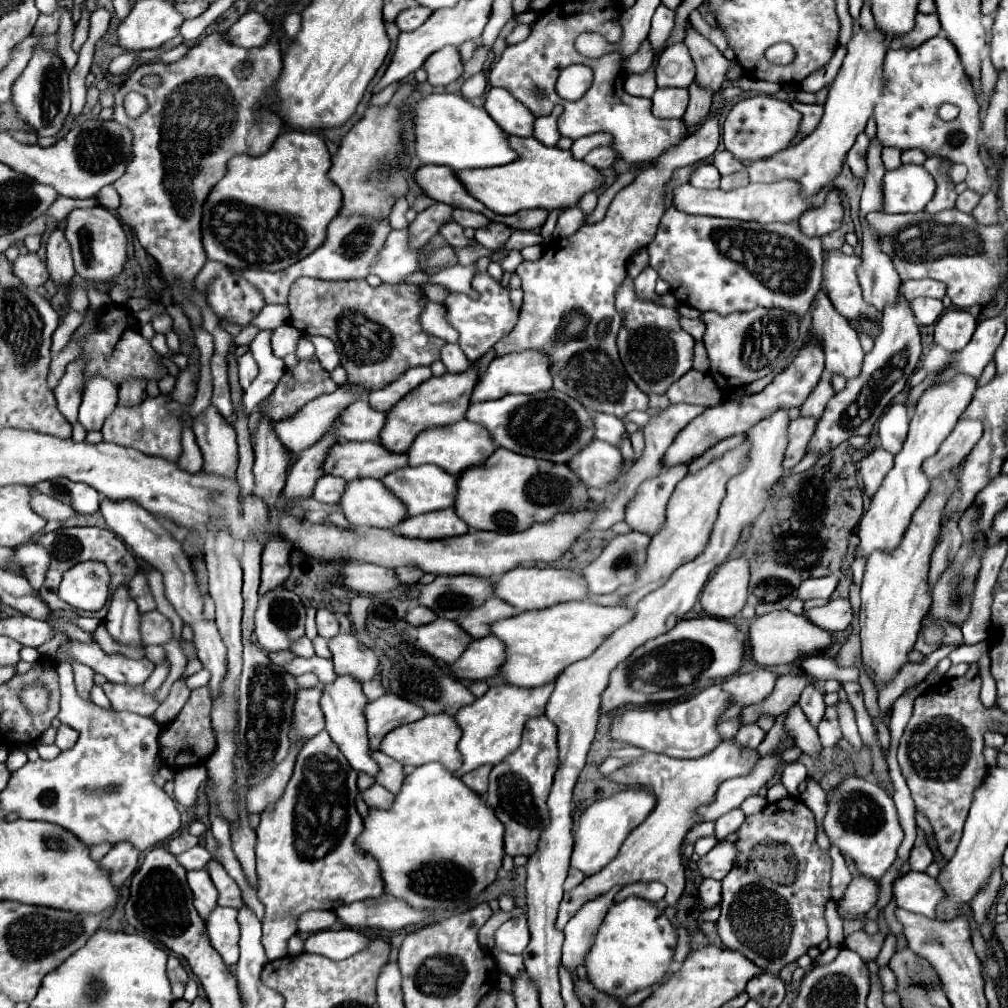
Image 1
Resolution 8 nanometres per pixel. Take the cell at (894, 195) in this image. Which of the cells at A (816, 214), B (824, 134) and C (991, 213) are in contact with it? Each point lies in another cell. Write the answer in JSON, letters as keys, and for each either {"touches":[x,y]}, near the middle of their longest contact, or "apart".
{"A":"apart","B":"apart","C":"apart"}

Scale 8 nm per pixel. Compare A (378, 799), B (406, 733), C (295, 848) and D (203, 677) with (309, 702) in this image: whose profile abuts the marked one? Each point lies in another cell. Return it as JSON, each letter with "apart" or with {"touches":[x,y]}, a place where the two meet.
{"A":"apart","B":"apart","C":{"touches":[314,736]},"D":"apart"}

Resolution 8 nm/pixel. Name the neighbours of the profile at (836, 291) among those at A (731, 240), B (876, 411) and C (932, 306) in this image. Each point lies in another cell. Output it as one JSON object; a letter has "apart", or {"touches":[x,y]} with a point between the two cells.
{"A":{"touches":[821,272]},"B":{"touches":[880,325]},"C":"apart"}

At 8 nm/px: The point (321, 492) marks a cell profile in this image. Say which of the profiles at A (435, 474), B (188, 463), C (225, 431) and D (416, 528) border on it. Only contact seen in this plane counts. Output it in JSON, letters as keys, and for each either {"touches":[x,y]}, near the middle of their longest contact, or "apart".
{"A":"apart","B":"apart","C":"apart","D":"apart"}

